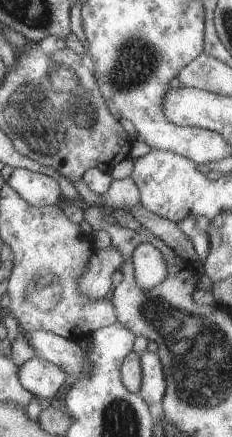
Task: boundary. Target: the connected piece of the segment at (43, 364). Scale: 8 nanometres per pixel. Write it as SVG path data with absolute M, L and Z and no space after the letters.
M36 357L19 366L19 380L35 398L48 401L67 381L67 373L52 362Z

